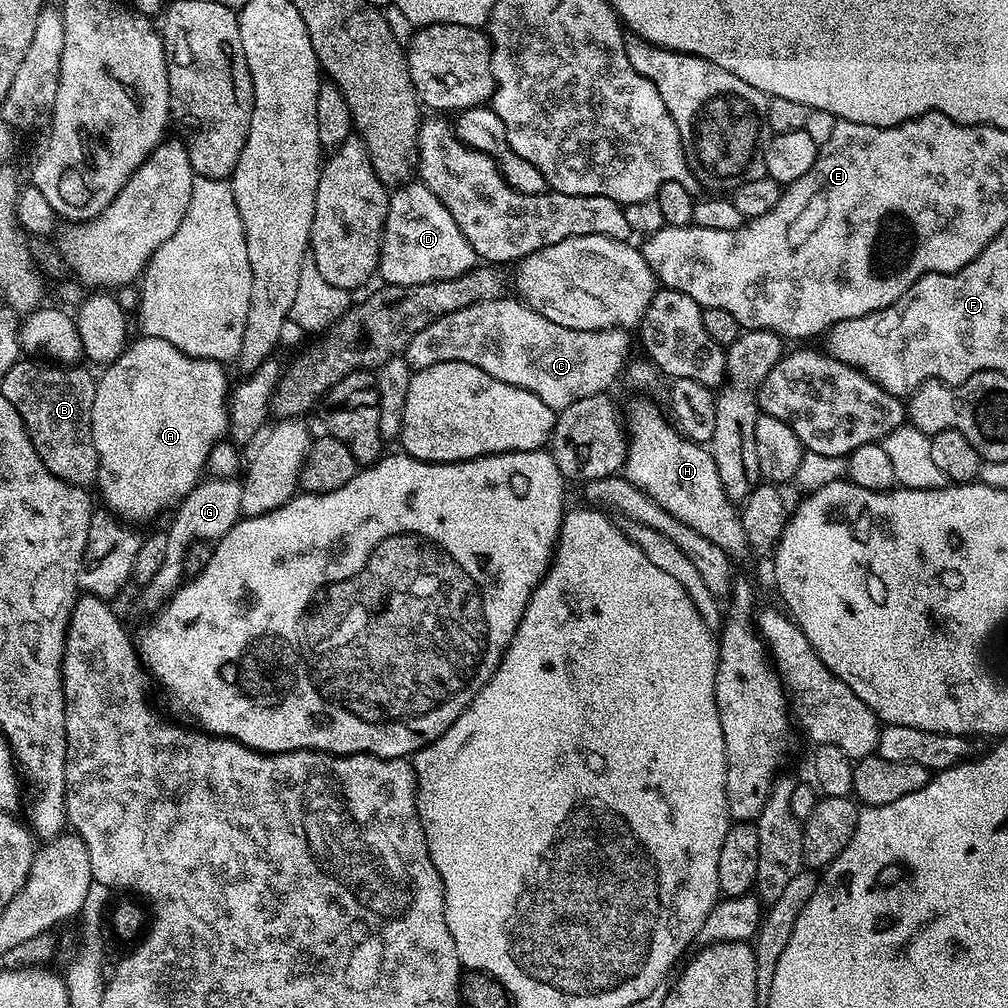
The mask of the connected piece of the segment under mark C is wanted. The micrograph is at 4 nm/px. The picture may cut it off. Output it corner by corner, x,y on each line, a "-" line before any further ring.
505,298
468,306
466,310
456,310
454,314
446,314
430,322
430,326
410,338
402,355
414,370
442,362
470,362
470,366
486,370
490,378
498,378
498,382
510,382
510,386
530,390
530,394
538,394
546,406
559,410
578,402
578,398
601,395
619,376
621,379
633,355
632,340
628,336
631,335
622,328
607,328
597,332
570,330
566,326
558,326
558,322
550,322
550,318
542,318
542,314
528,308
519,299

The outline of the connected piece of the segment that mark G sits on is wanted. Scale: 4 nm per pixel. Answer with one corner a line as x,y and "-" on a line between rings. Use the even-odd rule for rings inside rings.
208,478
197,484
190,494
180,501
175,509
176,517
168,528
168,537
164,540
164,557
156,568
156,573
148,580
144,588
144,604
151,610
159,609
168,603
179,590
185,579
186,565
184,554
188,547
197,544
199,540
219,542
227,532
242,518
243,483
239,479

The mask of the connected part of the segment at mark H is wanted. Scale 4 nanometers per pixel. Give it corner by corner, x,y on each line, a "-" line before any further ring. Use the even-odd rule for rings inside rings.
642,402
631,410
628,420
626,418
626,434
628,441
622,469
626,480
654,498
664,510
674,515
680,522
684,522
691,529
698,530
704,538
709,538
710,542
726,550
733,561
740,562
747,555
751,555
752,551
746,542
746,534
737,509
722,490
717,467
707,447
686,439
650,402

